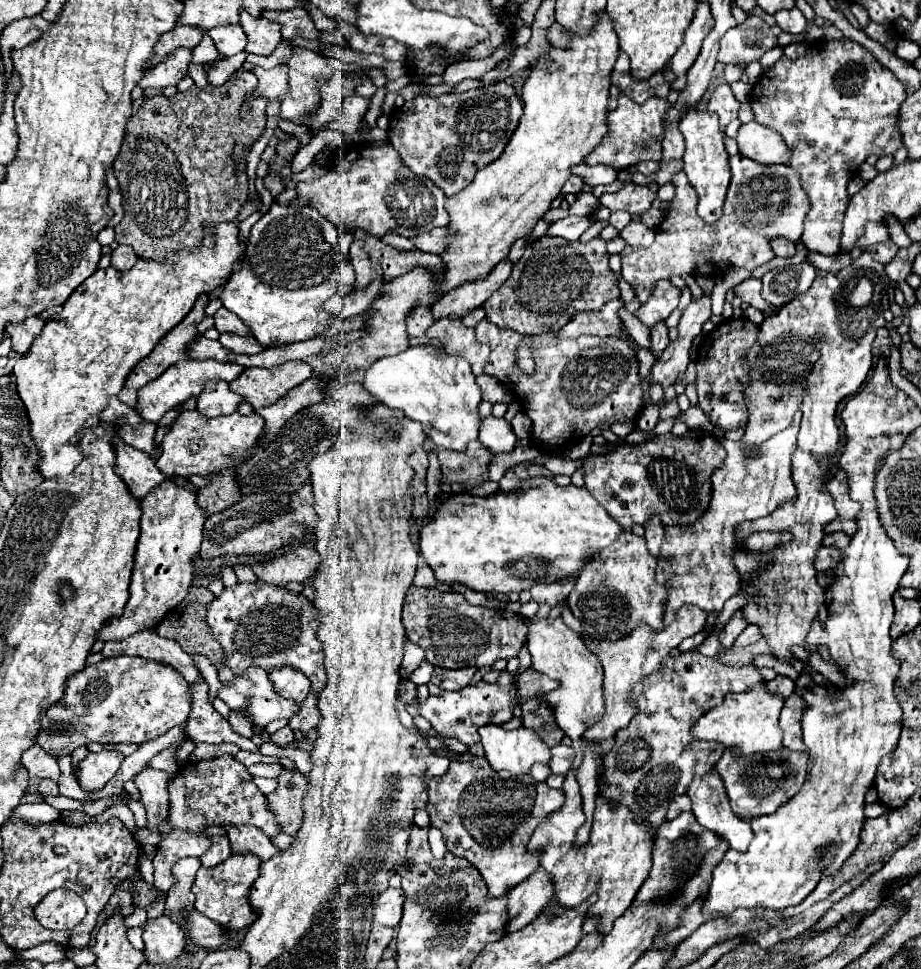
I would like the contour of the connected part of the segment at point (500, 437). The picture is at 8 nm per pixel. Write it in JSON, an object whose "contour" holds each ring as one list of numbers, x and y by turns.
{"contour":[[491,415,485,421,481,421,479,441,487,445,487,449,491,449,493,455,499,455,499,453,511,453,515,449,517,437,505,419,495,419]]}

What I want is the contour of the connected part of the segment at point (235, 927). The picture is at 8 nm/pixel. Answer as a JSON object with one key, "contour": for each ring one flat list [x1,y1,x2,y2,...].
{"contour":[[233,855,227,861,219,863,217,867,201,867,197,871,195,883,191,887,195,895,195,909,215,921,229,933,237,933,247,929,251,921,255,921,255,913,249,905,249,889,253,881,259,877,259,859,255,855]]}

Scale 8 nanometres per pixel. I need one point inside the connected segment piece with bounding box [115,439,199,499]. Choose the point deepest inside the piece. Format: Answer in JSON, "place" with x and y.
{"place":[138,470]}

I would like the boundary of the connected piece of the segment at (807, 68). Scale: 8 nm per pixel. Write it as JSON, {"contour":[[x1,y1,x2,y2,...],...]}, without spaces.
{"contour":[[843,37,833,39,823,45,809,45,805,55,799,59,781,59,771,71,767,71,759,83,759,93,751,97,751,109,755,121,777,131,791,151,789,165,801,175,801,185,811,201,811,211,805,219,805,231,801,235,801,243,821,255,837,255,841,245,841,225,843,213,847,209,849,193,847,183,855,177,859,165,869,155,891,155,901,145,901,133,897,129,899,109,905,97,903,83,883,67,869,49,863,45]]}

